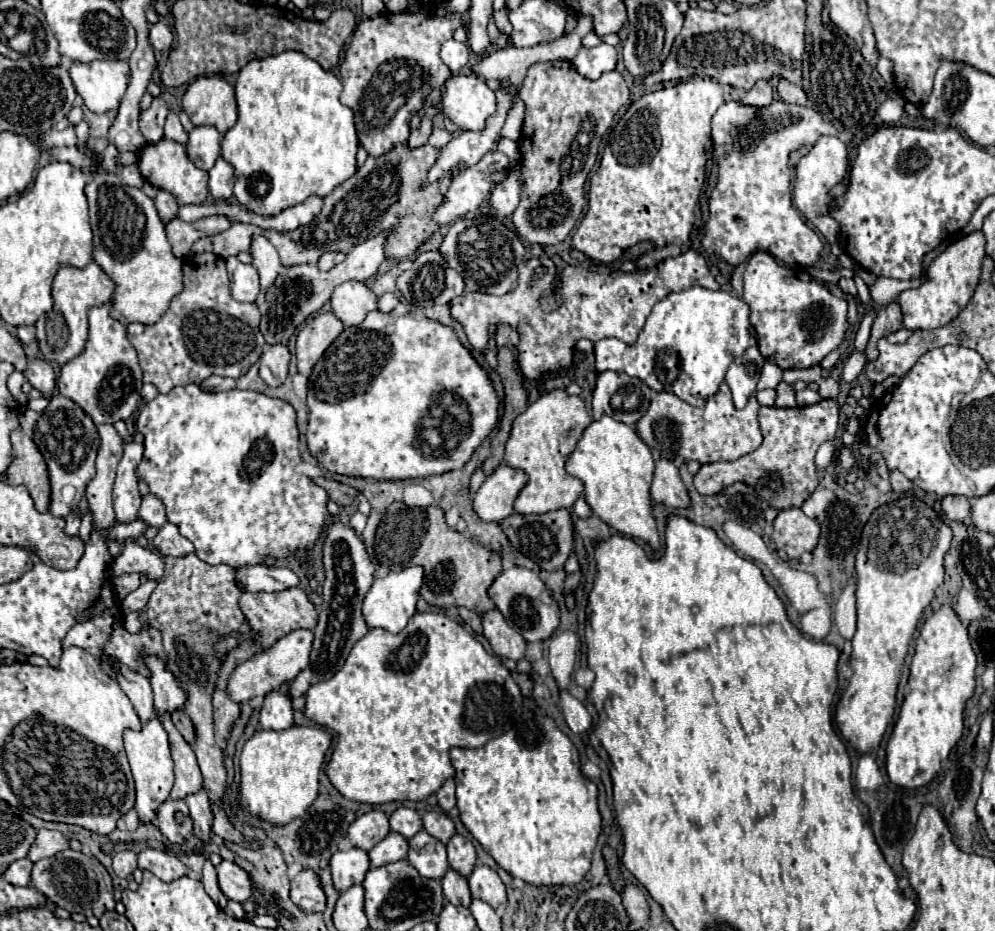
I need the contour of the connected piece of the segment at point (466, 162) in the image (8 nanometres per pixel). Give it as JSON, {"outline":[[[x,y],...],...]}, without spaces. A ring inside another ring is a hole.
{"outline":[[[496,90],[498,96],[498,108],[494,116],[490,116],[486,122],[486,130],[482,132],[462,132],[452,142],[448,142],[441,149],[440,156],[432,170],[428,172],[428,182],[436,182],[448,174],[456,164],[462,166],[474,166],[486,152],[494,150],[494,142],[500,136],[500,128],[504,124],[504,118],[510,110],[510,96],[504,90]]]}

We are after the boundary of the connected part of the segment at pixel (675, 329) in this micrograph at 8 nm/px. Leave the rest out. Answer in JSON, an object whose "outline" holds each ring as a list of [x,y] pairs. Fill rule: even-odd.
{"outline":[[[692,286],[682,292],[670,292],[652,308],[634,344],[618,338],[594,344],[596,370],[622,372],[624,368],[628,376],[638,378],[656,392],[672,392],[692,406],[704,406],[704,402],[718,392],[730,362],[748,346],[756,344],[756,338],[750,334],[748,316],[748,304],[724,290],[714,292]]]}

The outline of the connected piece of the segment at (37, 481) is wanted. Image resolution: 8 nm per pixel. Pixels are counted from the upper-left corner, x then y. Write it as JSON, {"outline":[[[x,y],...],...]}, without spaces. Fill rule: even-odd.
{"outline":[[[12,432],[12,464],[6,470],[6,482],[10,486],[24,484],[36,504],[36,510],[48,512],[50,510],[50,476],[48,466],[38,450],[38,446],[22,432]]]}

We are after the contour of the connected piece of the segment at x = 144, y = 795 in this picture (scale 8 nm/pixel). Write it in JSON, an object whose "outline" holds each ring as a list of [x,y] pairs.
{"outline":[[[152,718],[148,724],[142,726],[142,732],[124,730],[124,746],[128,754],[128,762],[132,766],[132,776],[136,782],[136,806],[138,820],[144,826],[154,824],[158,808],[170,798],[170,790],[174,784],[174,760],[170,754],[168,734],[162,728],[158,718]]]}

